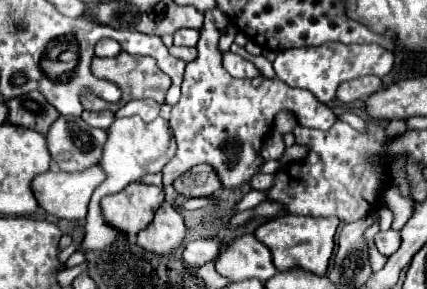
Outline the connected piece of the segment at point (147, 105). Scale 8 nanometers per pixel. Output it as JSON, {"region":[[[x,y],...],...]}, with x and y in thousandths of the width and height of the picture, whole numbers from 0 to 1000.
{"region":[[[314,343],[272,384],[272,405],[300,405],[300,398],[328,398],[333,419],[351,426],[375,398],[375,356],[365,356],[361,343],[328,343],[328,349]]]}

